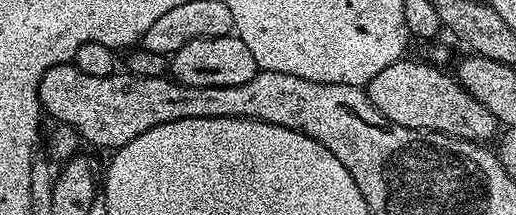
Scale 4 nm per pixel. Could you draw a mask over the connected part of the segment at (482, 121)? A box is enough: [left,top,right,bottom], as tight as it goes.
[367,57,498,144]

